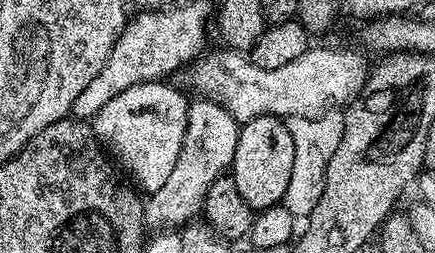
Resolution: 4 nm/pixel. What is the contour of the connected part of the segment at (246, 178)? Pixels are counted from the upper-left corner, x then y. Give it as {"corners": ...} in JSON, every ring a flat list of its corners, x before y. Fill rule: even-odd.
{"corners":[[269,114,241,123,232,177,236,180,236,192,244,196,251,210,266,210,281,203,282,197,288,192,288,180,292,180,292,160,295,156,296,144,292,144,292,132,283,119]]}

